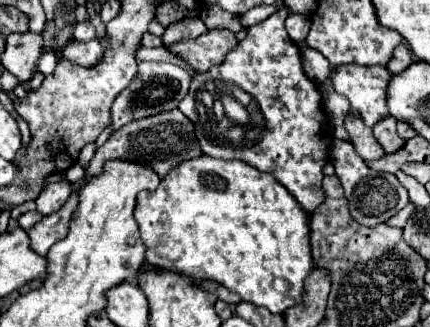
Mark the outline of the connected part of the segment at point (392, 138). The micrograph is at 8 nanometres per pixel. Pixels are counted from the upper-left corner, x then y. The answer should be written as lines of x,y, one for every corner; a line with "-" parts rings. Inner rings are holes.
385,118
385,120
381,120
381,122
377,122
375,124
375,128
373,128
373,134
375,134
375,138
379,140
379,144
383,146
383,150
387,152
387,154
391,154
391,152
397,152
397,148
403,148
403,144
405,144
405,140
397,134
397,130
395,130
395,118

